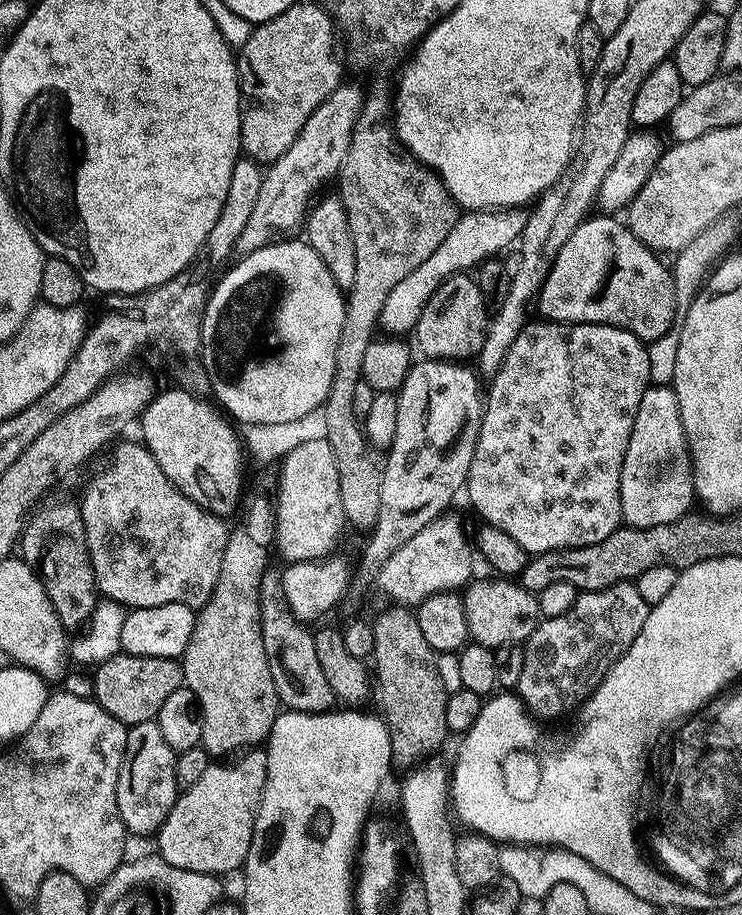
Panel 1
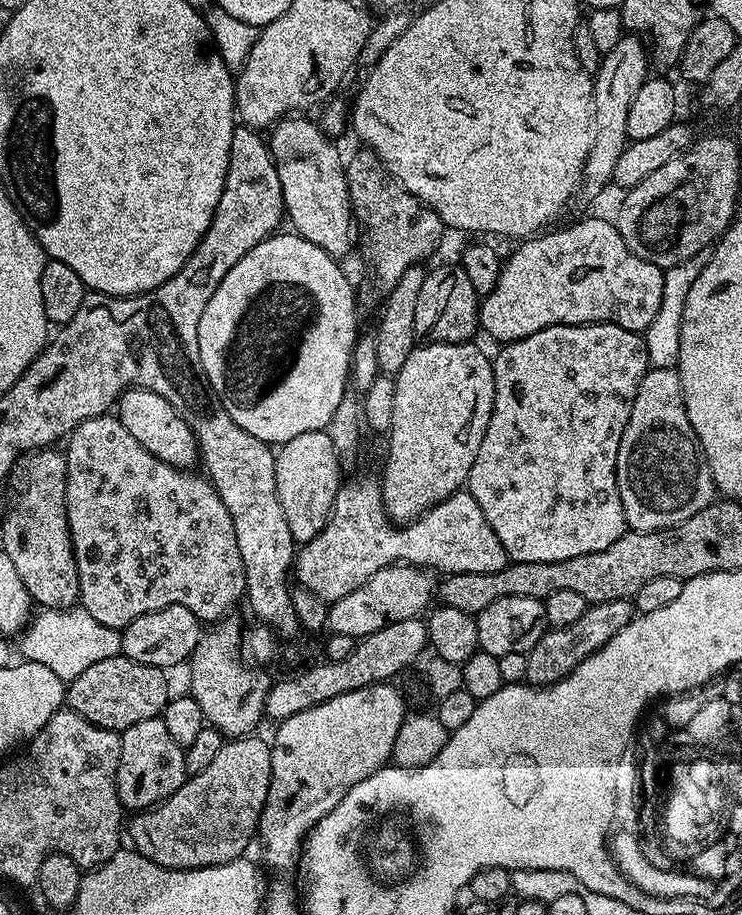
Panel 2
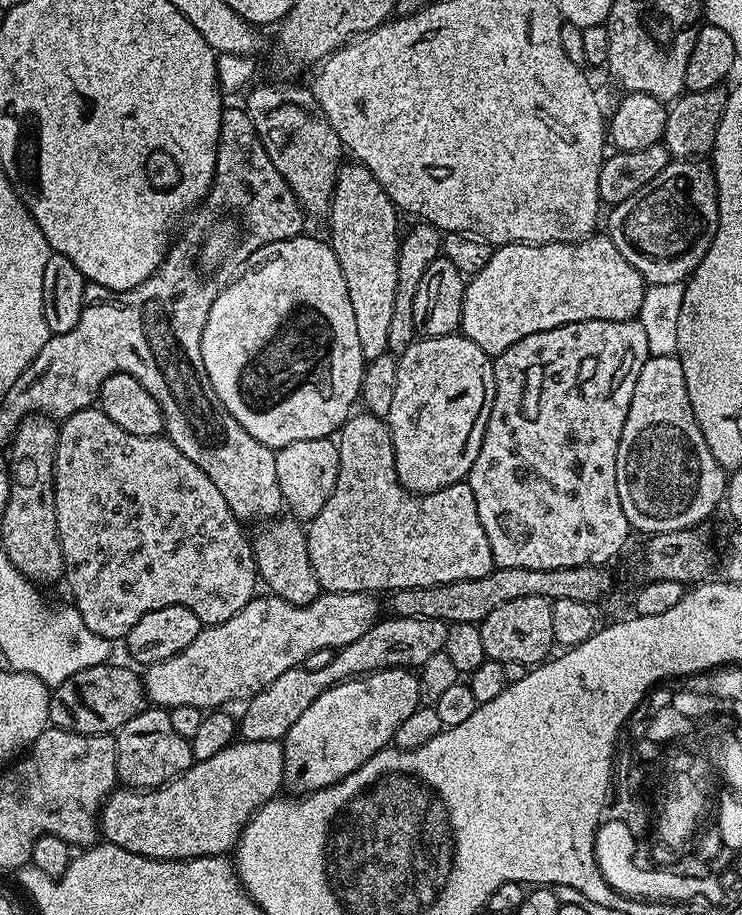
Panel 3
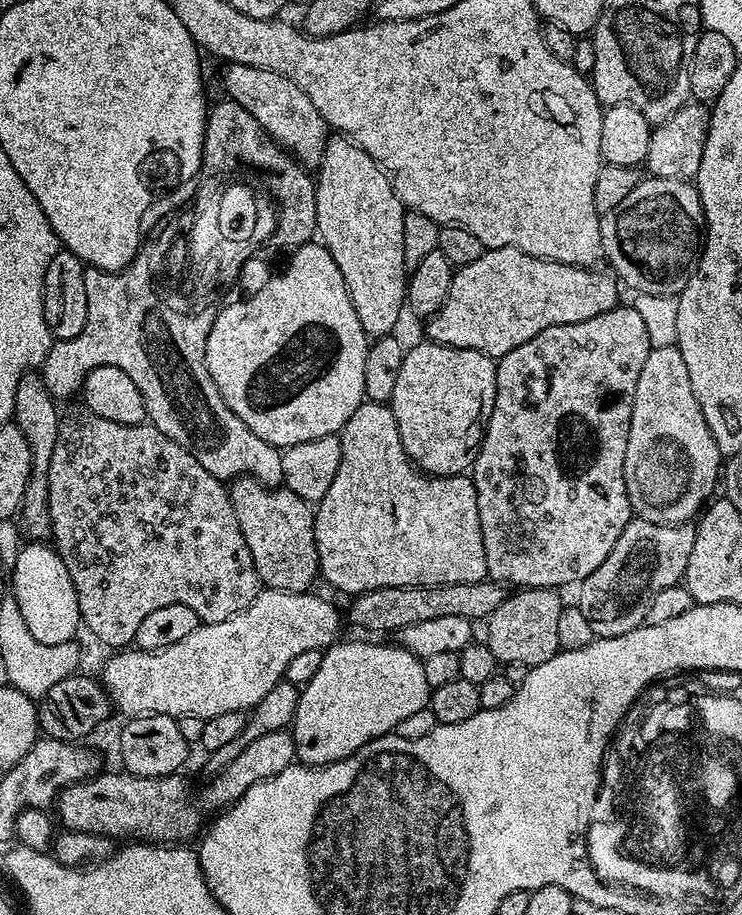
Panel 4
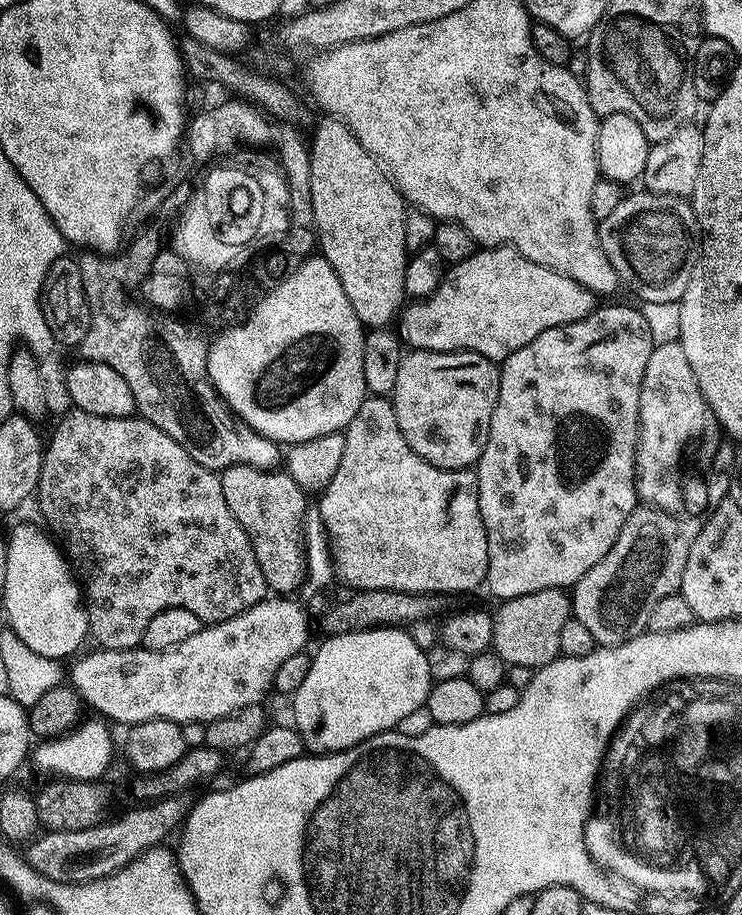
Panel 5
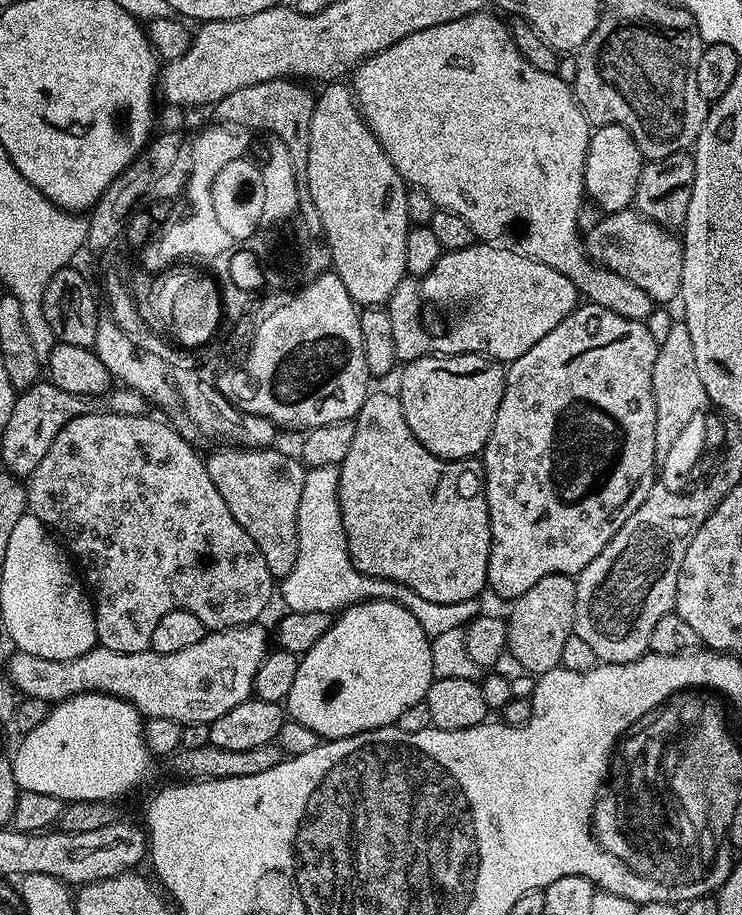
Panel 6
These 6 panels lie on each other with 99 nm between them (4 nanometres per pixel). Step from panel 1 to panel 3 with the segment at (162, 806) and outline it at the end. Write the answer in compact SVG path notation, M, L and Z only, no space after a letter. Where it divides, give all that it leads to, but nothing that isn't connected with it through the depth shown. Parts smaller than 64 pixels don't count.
M155 706L130 718L115 732L116 775L121 785L137 790L160 788L192 767L192 745L170 722L170 711Z

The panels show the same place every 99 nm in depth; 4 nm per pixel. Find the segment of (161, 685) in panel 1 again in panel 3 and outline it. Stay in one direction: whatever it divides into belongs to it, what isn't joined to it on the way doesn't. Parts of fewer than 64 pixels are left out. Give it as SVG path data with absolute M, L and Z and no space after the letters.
M109 662L78 670L65 682L58 684L49 697L49 721L58 728L70 729L87 736L115 734L123 724L144 711L146 697L144 682L139 671L131 672L120 664Z

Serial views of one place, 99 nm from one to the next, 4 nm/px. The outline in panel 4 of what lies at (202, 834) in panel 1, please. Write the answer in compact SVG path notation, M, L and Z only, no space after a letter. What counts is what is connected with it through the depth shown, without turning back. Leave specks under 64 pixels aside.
M291 731L266 733L260 738L255 738L254 742L242 750L238 758L234 758L234 762L220 773L213 775L208 780L209 784L200 793L192 792L191 786L183 780L183 775L180 774L133 776L132 773L123 770L117 770L117 772L104 770L87 780L81 780L79 784L71 784L70 787L63 788L54 801L54 809L56 808L54 816L59 823L61 820L65 824L63 827L69 832L85 832L111 838L129 836L127 839L132 842L188 842L191 836L201 835L206 824L204 812L219 813L238 798L242 798L246 790L250 790L250 786L274 778L282 770L292 767L295 763L297 763L296 746Z

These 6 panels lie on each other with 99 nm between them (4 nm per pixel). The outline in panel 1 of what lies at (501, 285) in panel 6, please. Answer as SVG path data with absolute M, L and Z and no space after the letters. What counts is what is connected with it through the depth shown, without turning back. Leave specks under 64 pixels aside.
M593 215L583 220L566 238L566 246L558 250L548 277L540 287L538 304L545 321L557 324L609 324L626 330L640 340L651 342L662 338L671 330L675 321L675 288L669 265L663 264L661 257L647 248L627 226L623 219L615 220L615 215Z

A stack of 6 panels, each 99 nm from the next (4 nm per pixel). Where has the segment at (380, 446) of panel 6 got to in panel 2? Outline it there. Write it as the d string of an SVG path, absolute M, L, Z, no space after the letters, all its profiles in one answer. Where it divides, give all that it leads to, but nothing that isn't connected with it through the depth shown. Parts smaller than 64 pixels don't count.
M360 476L357 480L341 483L332 512L328 516L328 525L312 540L299 545L294 557L294 580L299 587L310 590L325 602L338 598L346 598L346 594L354 594L358 586L370 582L378 570L391 564L414 564L418 568L431 570L436 574L469 572L470 574L490 574L502 570L509 564L509 558L502 542L498 542L498 534L490 530L490 522L486 522L486 514L482 514L482 506L474 502L474 498L466 490L455 492L441 504L436 504L419 516L417 520L403 526L397 526L384 513L384 499L380 493L381 481L372 476Z

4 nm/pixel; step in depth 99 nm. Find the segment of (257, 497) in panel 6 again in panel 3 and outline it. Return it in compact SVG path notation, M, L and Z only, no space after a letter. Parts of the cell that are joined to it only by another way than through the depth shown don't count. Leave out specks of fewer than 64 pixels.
M281 514L259 525L256 533L251 533L252 553L256 559L256 570L271 595L282 598L294 606L306 606L322 594L318 574L310 566L308 533L305 525L291 514Z

